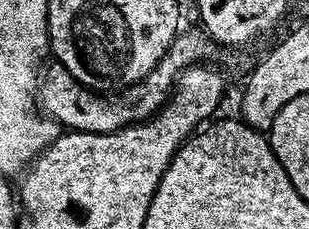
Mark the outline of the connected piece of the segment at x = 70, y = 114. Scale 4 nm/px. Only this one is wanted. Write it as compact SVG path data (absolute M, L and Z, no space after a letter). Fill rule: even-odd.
M180 30L175 36L163 60L151 70L139 83L134 83L118 93L104 97L78 83L59 62L55 61L42 72L37 103L42 114L52 118L60 128L67 131L84 131L85 133L113 133L133 123L141 123L151 118L168 102L179 74L187 67L202 64L217 50L206 31Z

